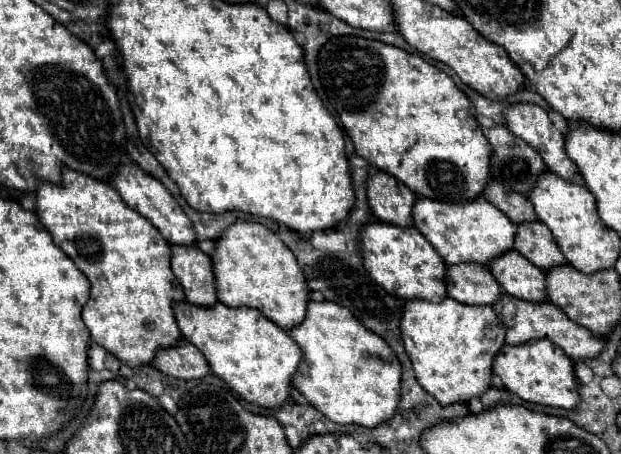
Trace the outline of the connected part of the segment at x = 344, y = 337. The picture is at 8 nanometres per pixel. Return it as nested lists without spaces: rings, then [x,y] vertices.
[[[310,300],[306,306],[304,320],[298,326],[292,326],[288,330],[288,336],[302,350],[302,362],[296,374],[292,376],[292,386],[328,420],[336,424],[358,424],[374,428],[380,422],[386,422],[390,414],[394,414],[400,398],[400,374],[402,374],[400,362],[396,354],[390,350],[390,346],[378,334],[364,328],[348,308],[338,306],[336,302],[330,300],[324,302]]]

